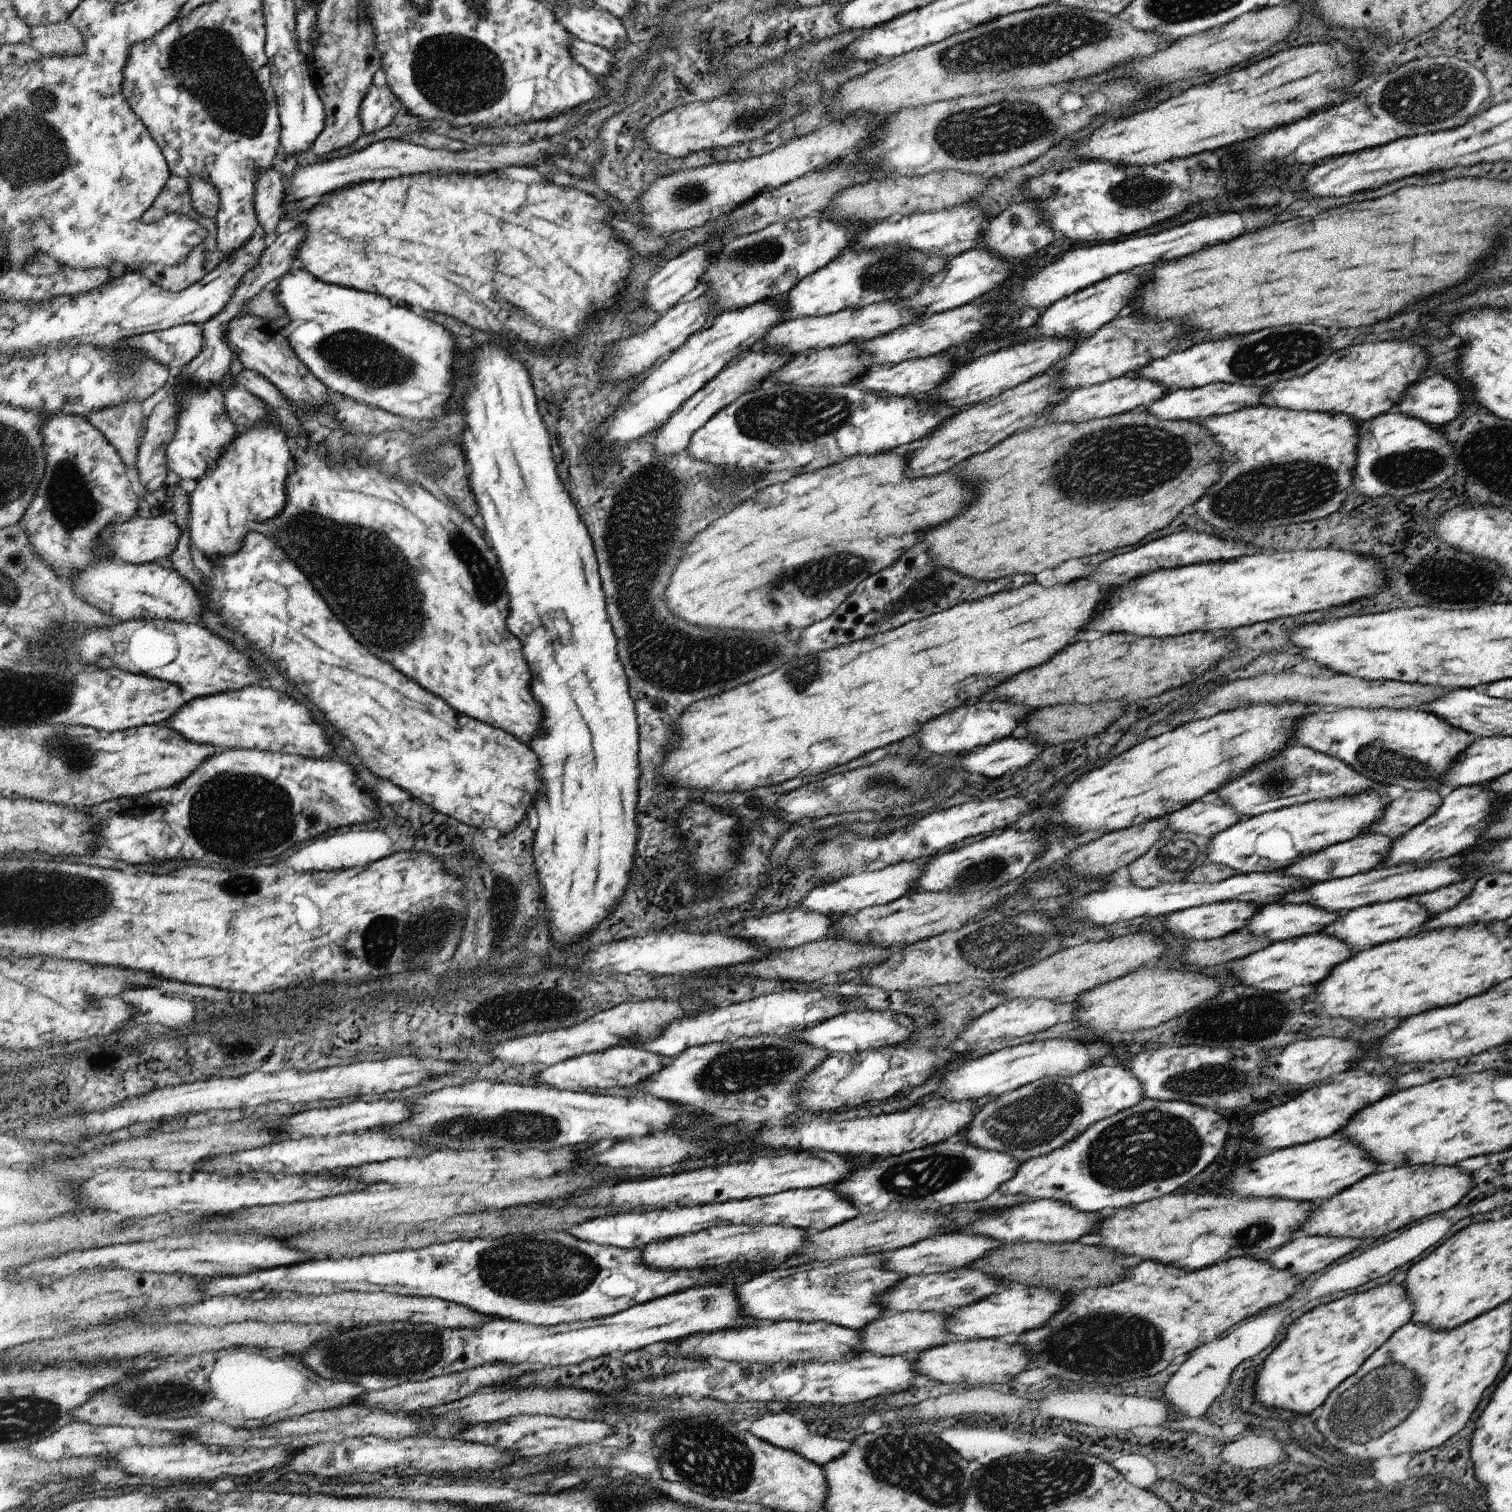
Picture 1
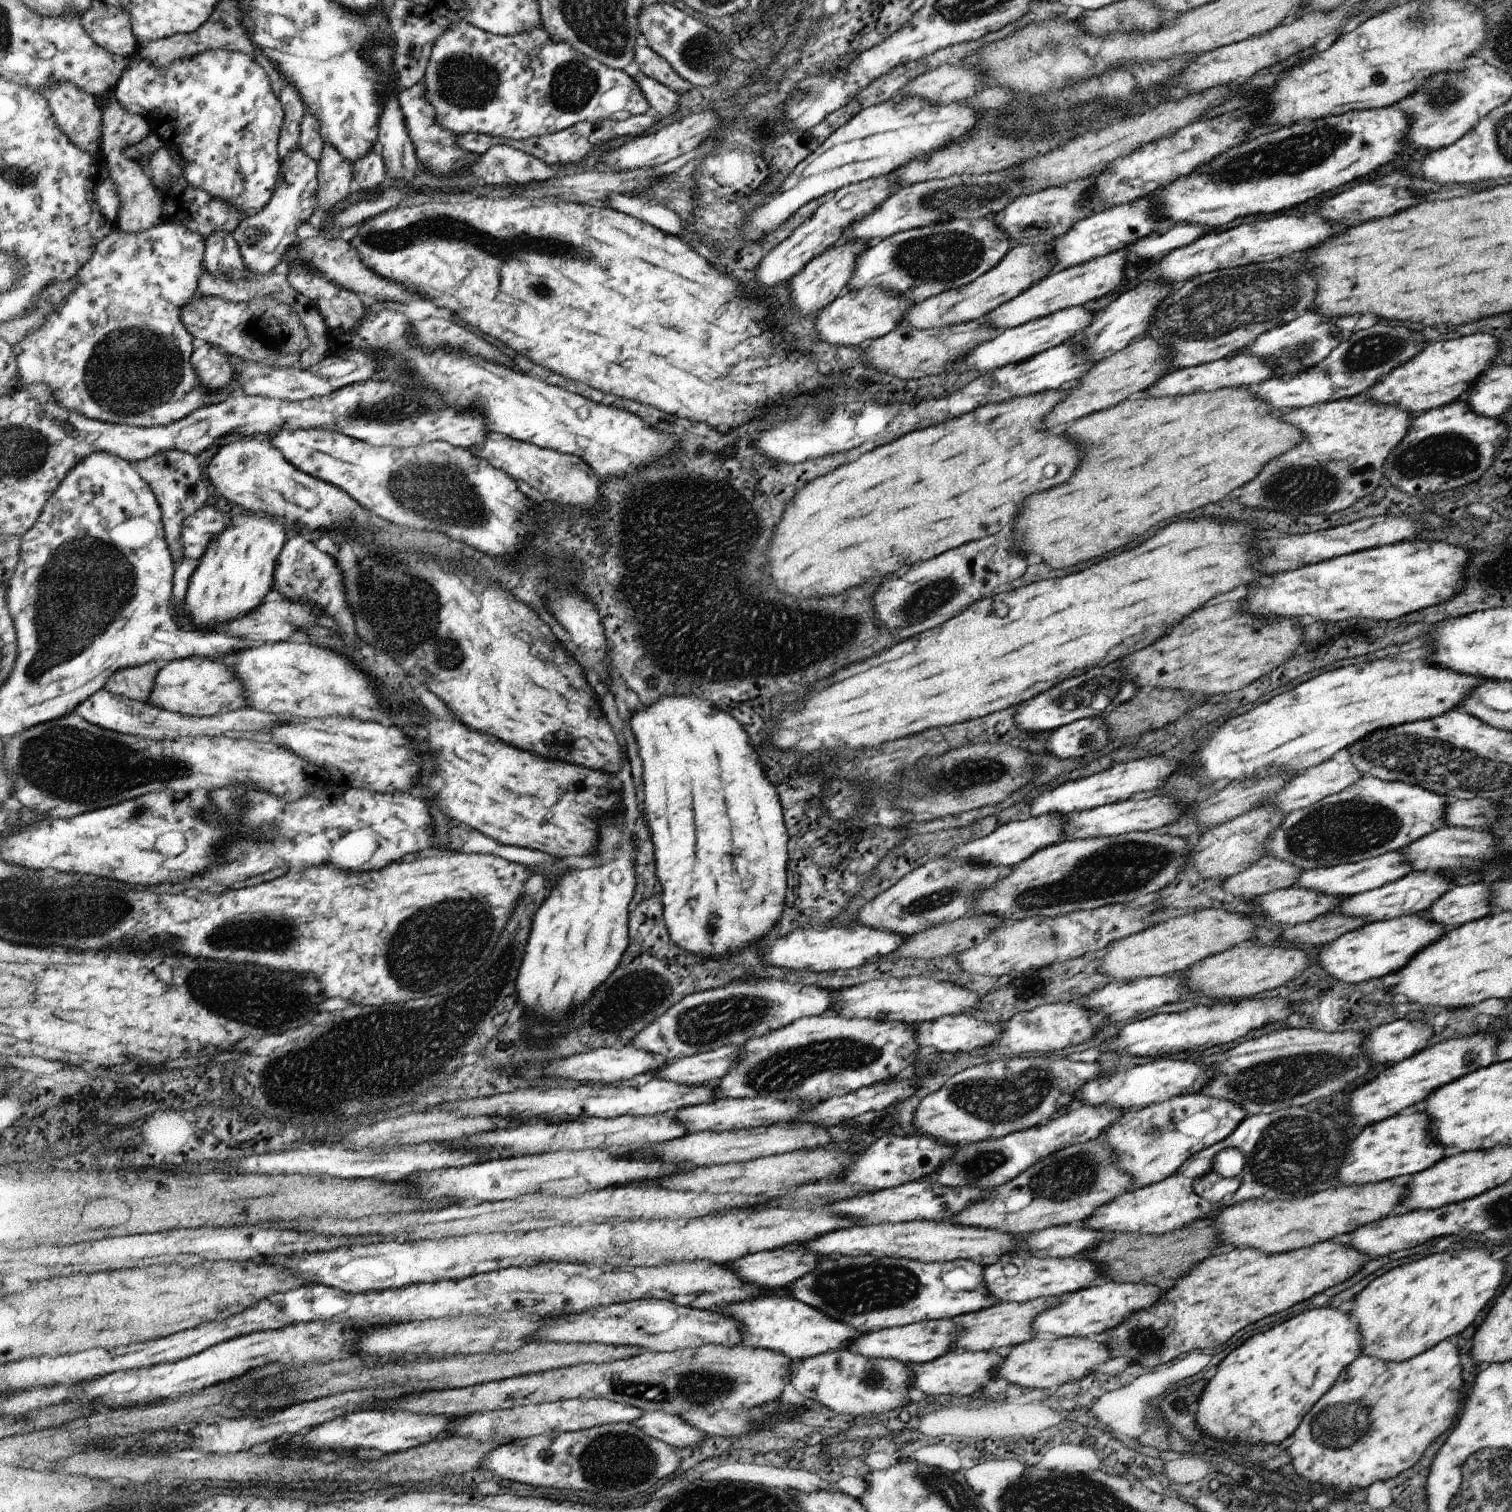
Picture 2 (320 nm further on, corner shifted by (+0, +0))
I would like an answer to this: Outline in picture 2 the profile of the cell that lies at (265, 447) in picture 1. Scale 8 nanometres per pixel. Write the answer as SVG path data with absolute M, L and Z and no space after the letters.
M235 509L230 515L231 526L211 540L189 582L185 609L199 629L231 622L259 607L274 587L274 569L286 544L283 526L277 526L275 516L265 512L243 515Z

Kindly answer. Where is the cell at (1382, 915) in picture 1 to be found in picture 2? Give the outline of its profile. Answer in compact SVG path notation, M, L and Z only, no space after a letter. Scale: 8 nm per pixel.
M1482 881L1456 886L1431 902L1431 906L1423 912L1423 918L1427 918L1431 924L1441 924L1444 929L1455 929L1492 914L1489 902L1491 890Z

